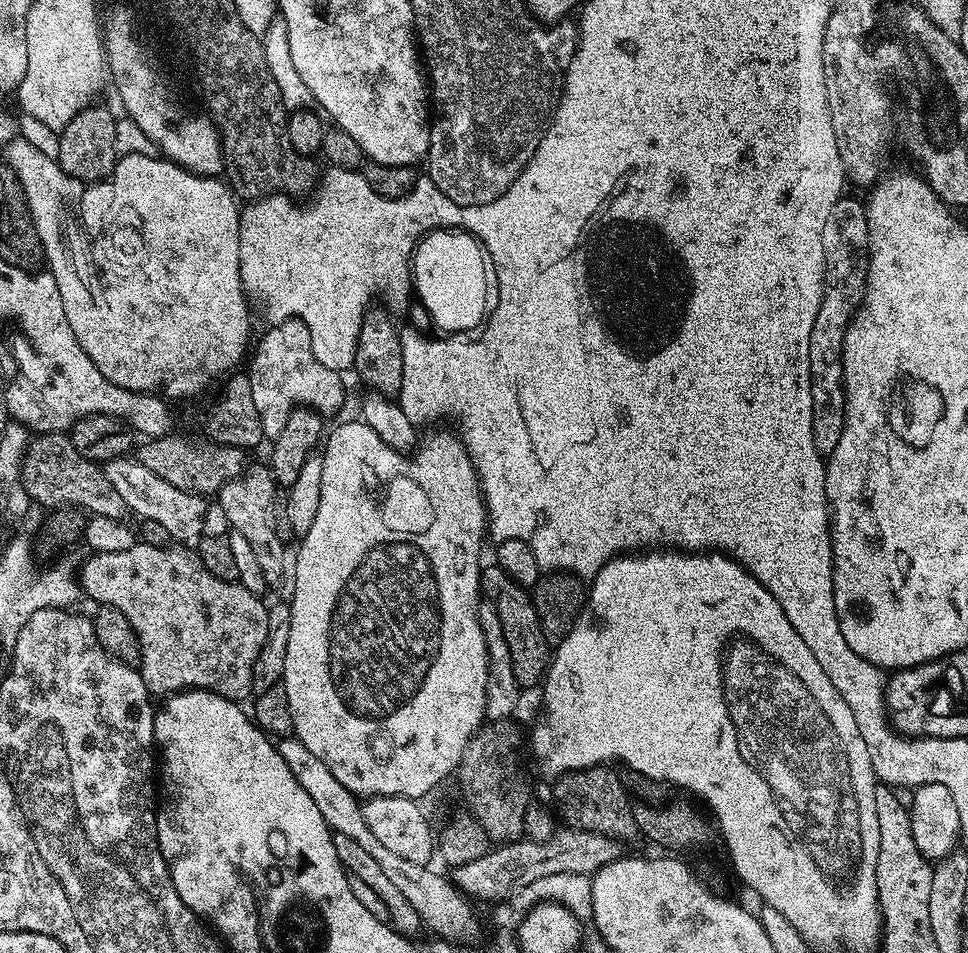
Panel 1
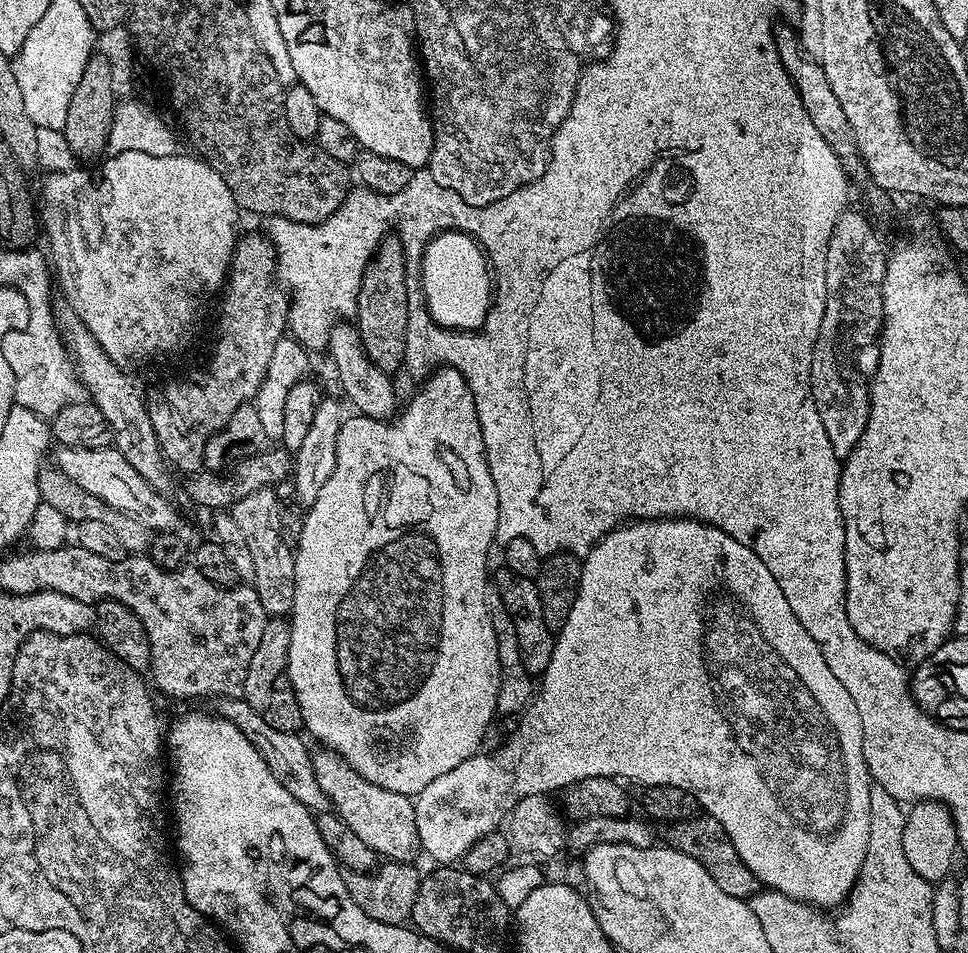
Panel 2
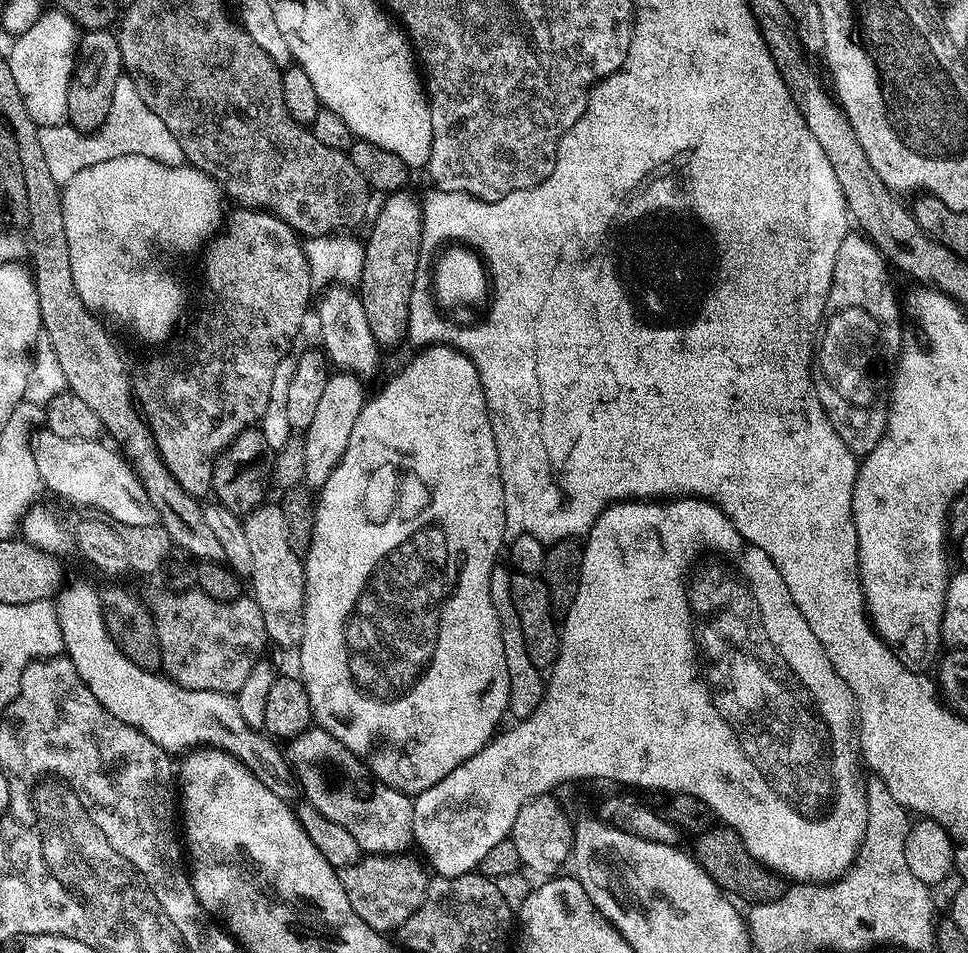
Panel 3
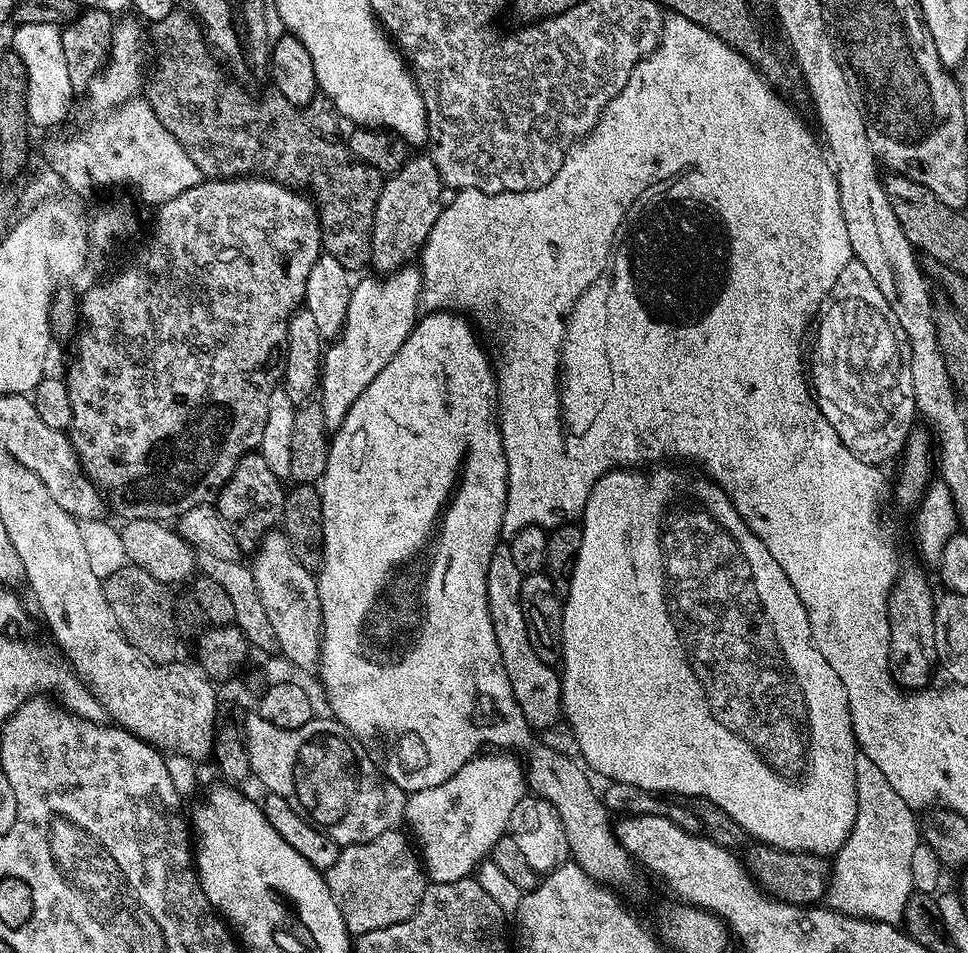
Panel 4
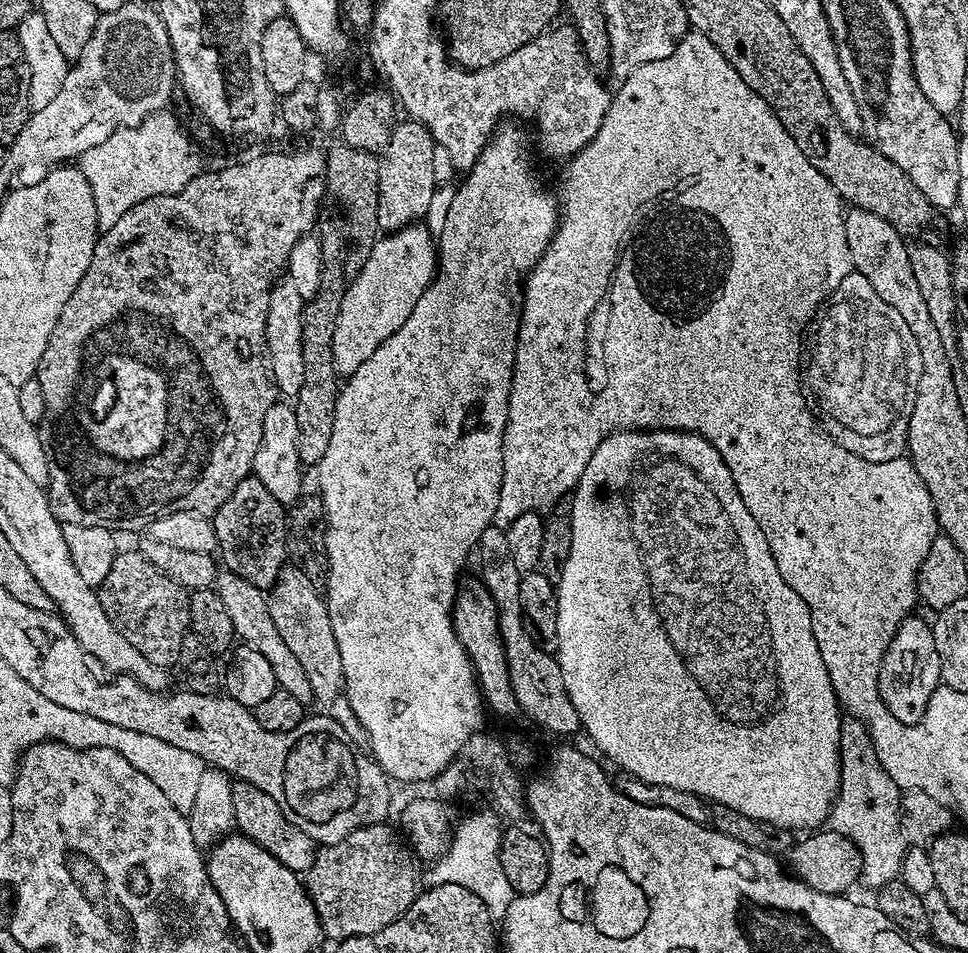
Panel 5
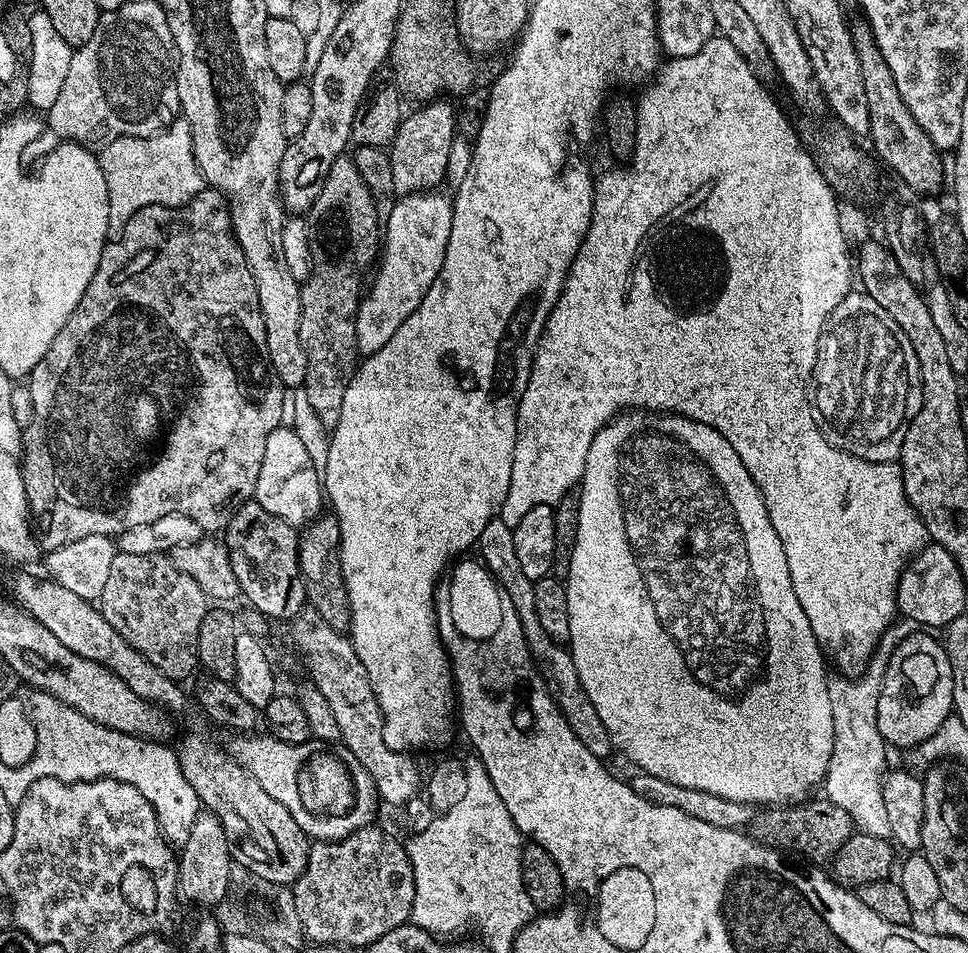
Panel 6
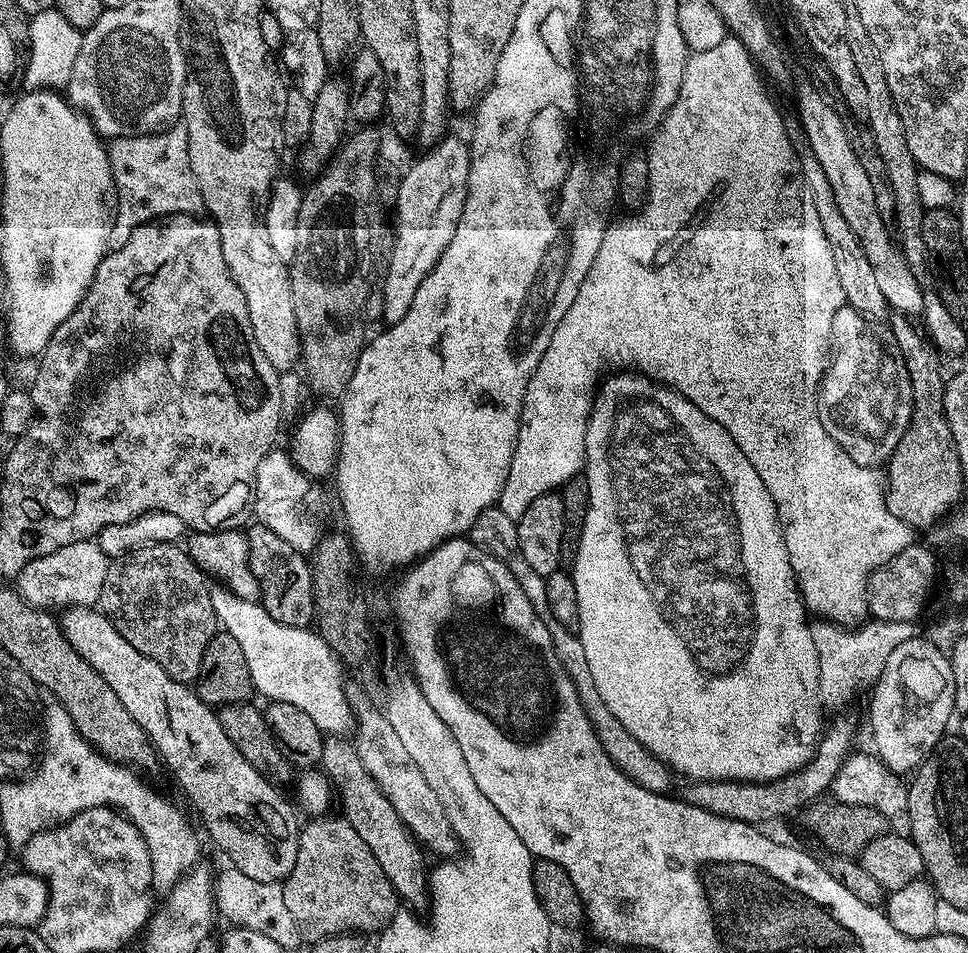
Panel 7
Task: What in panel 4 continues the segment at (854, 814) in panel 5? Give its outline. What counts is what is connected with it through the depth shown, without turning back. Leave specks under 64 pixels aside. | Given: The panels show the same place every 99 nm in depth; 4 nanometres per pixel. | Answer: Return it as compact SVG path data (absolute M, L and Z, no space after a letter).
M863 754L857 755L854 762L854 782L858 798L854 826L846 842L831 861L826 904L835 912L841 912L847 916L858 916L862 920L877 920L883 924L899 925L904 918L906 902L910 902L914 891L910 862L914 858L914 850L922 842L922 828L912 805L907 804L902 794L898 794L898 790L890 786L882 770L878 770L878 766L874 766L874 762L870 762L870 758L866 758Z

